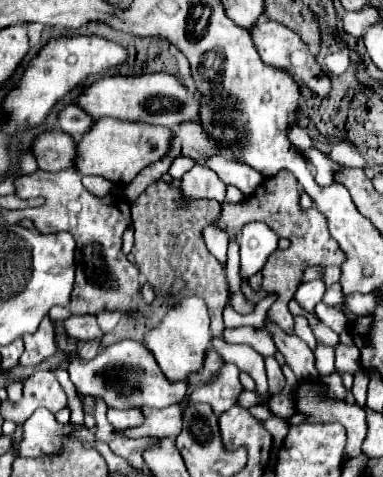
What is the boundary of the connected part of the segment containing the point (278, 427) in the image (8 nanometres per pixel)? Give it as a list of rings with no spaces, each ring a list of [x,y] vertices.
[[[269,418],[267,422],[265,422],[265,428],[273,434],[273,438],[275,438],[275,444],[277,444],[277,448],[283,444],[283,438],[287,436],[287,430],[289,430],[289,422],[287,422],[287,418],[283,420],[283,418]]]

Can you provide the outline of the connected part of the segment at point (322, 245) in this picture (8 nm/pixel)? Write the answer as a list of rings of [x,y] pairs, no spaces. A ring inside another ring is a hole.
[[[281,170],[277,176],[273,178],[265,178],[263,184],[241,204],[223,204],[223,214],[217,222],[219,228],[223,228],[229,238],[235,238],[239,234],[239,228],[251,220],[261,220],[265,222],[277,236],[285,236],[291,240],[289,248],[277,249],[271,258],[267,260],[267,264],[263,266],[263,288],[265,290],[275,290],[277,292],[277,300],[275,304],[269,308],[269,318],[285,332],[285,334],[293,334],[293,314],[287,310],[289,300],[293,298],[297,286],[301,284],[303,272],[307,266],[337,266],[341,268],[343,262],[347,260],[345,252],[339,248],[339,244],[331,238],[329,234],[329,226],[327,220],[321,212],[317,212],[315,208],[303,210],[301,208],[301,188],[297,178],[287,172]]]

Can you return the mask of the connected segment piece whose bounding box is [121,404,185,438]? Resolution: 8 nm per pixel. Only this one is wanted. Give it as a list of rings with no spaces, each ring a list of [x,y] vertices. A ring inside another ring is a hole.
[[[177,404],[165,410],[147,410],[147,406],[140,408],[145,414],[145,424],[139,428],[123,430],[125,436],[169,436],[175,438],[181,432],[181,416],[185,412],[185,404]]]

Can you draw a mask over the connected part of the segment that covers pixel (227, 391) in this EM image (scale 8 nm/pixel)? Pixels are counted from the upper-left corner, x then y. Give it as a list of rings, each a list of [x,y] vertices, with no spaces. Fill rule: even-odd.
[[[225,364],[223,374],[209,386],[195,386],[193,392],[189,394],[187,402],[207,402],[215,410],[217,416],[221,416],[225,410],[229,410],[237,402],[237,394],[241,392],[239,386],[239,374],[229,374],[229,372],[239,372],[235,364]]]

